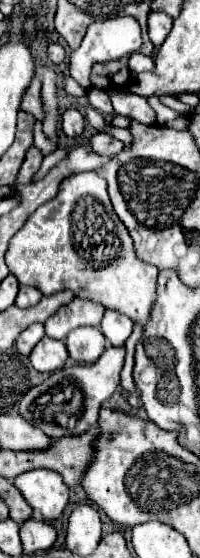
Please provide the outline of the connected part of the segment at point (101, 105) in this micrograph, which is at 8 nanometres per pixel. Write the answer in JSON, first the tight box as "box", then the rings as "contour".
{"box":[88,88,114,116],"contour":[[[90,88],[90,90],[88,90],[88,102],[90,102],[96,110],[100,110],[102,114],[110,114],[110,116],[114,116],[112,104],[108,102],[108,96],[106,96],[106,92],[104,92],[104,90]]]}

